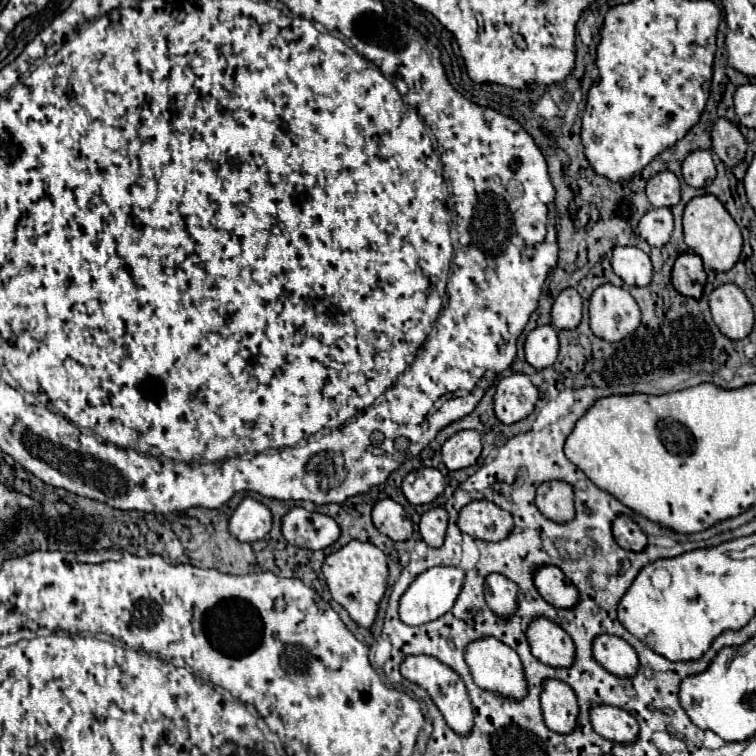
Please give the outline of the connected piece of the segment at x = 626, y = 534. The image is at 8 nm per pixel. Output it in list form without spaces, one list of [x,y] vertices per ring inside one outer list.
[[[618,515],[612,523],[612,533],[616,543],[622,549],[630,551],[642,551],[646,547],[646,533],[628,517],[628,515]]]

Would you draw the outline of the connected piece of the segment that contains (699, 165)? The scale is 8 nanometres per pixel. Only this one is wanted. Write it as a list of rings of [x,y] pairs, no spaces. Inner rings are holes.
[[[692,151],[682,163],[682,177],[692,187],[704,187],[716,177],[710,151]]]

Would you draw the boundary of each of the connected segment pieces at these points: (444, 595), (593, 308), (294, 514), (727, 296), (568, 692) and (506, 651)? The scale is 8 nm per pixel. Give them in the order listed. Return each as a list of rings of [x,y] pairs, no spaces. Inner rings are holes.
[[[432,567],[420,573],[400,597],[400,607],[398,607],[400,621],[406,625],[424,625],[448,613],[462,589],[462,583],[464,583],[464,571],[458,567]]]
[[[612,283],[594,289],[588,313],[590,329],[606,341],[620,341],[640,325],[640,309],[634,297]]]
[[[294,507],[282,517],[282,535],[290,545],[316,551],[330,547],[340,537],[340,529],[328,515]]]
[[[724,283],[710,293],[710,311],[714,323],[728,339],[742,339],[752,331],[752,305],[734,283]]]
[[[544,679],[540,707],[546,725],[556,733],[570,733],[576,727],[578,703],[572,687],[560,679]]]
[[[480,637],[476,641],[470,641],[466,647],[466,663],[478,687],[496,691],[502,697],[512,697],[512,699],[522,699],[526,695],[526,679],[518,653],[512,647],[504,645],[502,641],[496,641],[496,637]]]

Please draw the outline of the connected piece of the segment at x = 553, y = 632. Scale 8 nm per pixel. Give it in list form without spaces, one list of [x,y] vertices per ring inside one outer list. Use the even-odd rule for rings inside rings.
[[[536,617],[526,629],[532,655],[552,667],[570,667],[574,661],[574,643],[560,625],[546,617]]]

